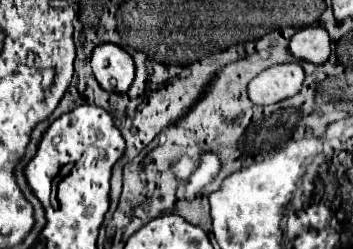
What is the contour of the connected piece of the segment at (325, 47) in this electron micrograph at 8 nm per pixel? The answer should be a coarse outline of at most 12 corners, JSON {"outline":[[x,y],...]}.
{"outline":[[322,25],[290,37],[288,53],[298,61],[324,65],[330,35]]}

